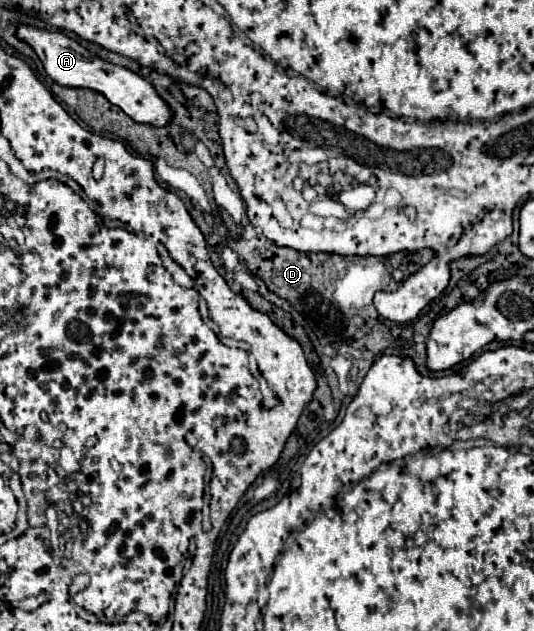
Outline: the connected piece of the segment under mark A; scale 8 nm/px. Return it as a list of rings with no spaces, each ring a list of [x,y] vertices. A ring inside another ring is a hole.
[[[19,26],[17,36],[21,40],[25,40],[29,46],[33,46],[33,50],[37,52],[37,56],[41,58],[41,62],[45,66],[45,72],[59,86],[89,88],[93,92],[99,92],[113,106],[121,108],[131,120],[135,120],[139,124],[151,124],[155,128],[163,128],[173,120],[171,106],[157,94],[153,84],[147,82],[143,76],[139,76],[137,72],[101,60],[97,54],[91,54],[87,48],[83,48],[77,40],[73,40],[61,32],[47,32],[47,30],[39,30],[33,26]]]

